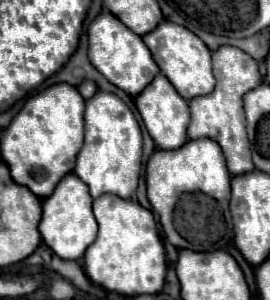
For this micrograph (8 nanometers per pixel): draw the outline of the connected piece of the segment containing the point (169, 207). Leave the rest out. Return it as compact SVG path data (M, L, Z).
M193 139L175 151L157 149L147 161L145 181L147 181L149 203L153 211L159 215L159 223L171 245L175 245L177 249L191 249L191 251L227 249L229 241L233 239L233 225L231 225L231 213L229 213L231 173L227 171L225 157L221 155L221 147L217 147L215 141Z

